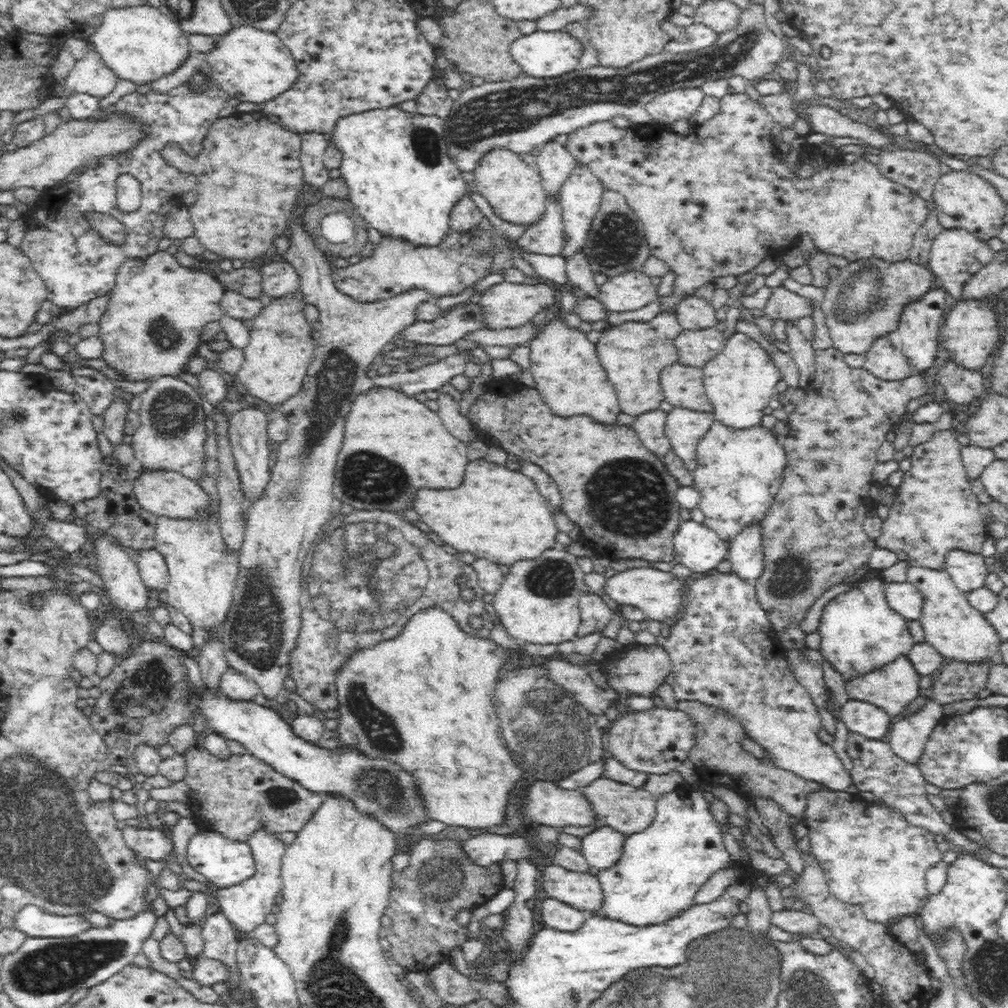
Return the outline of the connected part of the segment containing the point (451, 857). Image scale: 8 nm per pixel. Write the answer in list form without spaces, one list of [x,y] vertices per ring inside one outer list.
[[[422,838],[408,855],[407,867],[393,874],[394,902],[388,904],[388,914],[394,924],[388,930],[388,940],[396,963],[412,971],[426,971],[468,938],[466,925],[456,921],[460,910],[474,911],[507,887],[500,863],[479,865],[456,840]]]

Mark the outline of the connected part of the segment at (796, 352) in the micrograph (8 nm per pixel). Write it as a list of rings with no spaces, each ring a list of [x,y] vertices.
[[[786,320],[785,334],[789,346],[789,355],[794,359],[796,367],[799,369],[799,386],[807,388],[814,380],[816,374],[816,361],[814,358],[814,349],[809,340],[804,338],[802,332],[797,326],[796,320]]]

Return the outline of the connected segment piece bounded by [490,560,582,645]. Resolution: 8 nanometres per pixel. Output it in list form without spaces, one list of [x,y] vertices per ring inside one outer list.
[[[520,560],[510,566],[510,572],[505,577],[501,588],[494,595],[491,613],[498,615],[501,626],[506,633],[519,643],[560,644],[577,638],[581,610],[579,598],[544,598],[536,596],[528,588],[528,574],[530,574],[530,560]]]

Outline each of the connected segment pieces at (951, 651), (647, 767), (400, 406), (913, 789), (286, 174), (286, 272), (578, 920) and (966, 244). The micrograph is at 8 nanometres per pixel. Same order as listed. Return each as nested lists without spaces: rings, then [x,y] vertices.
[[[913,565],[906,570],[906,581],[923,597],[919,622],[926,643],[936,648],[943,657],[953,660],[978,662],[998,658],[998,647],[1002,642],[998,633],[990,627],[983,613],[970,606],[967,596],[954,585],[945,570]]]
[[[650,708],[624,714],[610,722],[604,731],[606,753],[626,768],[646,774],[668,774],[689,760],[690,752],[698,744],[696,721],[690,713],[677,708]]]
[[[372,386],[352,403],[345,421],[346,438],[338,452],[334,472],[333,495],[355,510],[389,510],[403,512],[410,508],[410,496],[416,488],[458,488],[468,464],[467,443],[450,434],[437,411],[432,411],[400,389]]]
[[[849,732],[846,752],[853,762],[853,767],[849,772],[856,789],[858,788],[862,792],[872,792],[877,803],[897,810],[913,825],[920,826],[924,830],[936,834],[936,836],[944,836],[945,841],[959,846],[966,853],[977,854],[976,852],[982,850],[980,844],[976,844],[974,839],[962,834],[962,831],[954,828],[954,825],[944,822],[942,813],[938,812],[928,800],[926,779],[923,777],[919,766],[906,762],[894,754],[887,739],[872,740],[855,732]]]
[[[242,113],[219,119],[210,127],[203,150],[196,157],[189,157],[178,146],[168,146],[160,154],[175,168],[197,178],[196,201],[189,207],[194,224],[194,236],[204,248],[229,260],[243,260],[247,265],[274,252],[276,241],[288,228],[290,214],[303,188],[301,168],[301,137],[270,121],[263,114]]]
[[[286,260],[266,264],[260,270],[260,286],[268,298],[278,298],[300,288],[298,273]]]
[[[545,897],[540,904],[540,920],[546,927],[559,931],[579,929],[587,918],[585,911],[552,897]]]
[[[944,229],[937,234],[931,244],[929,261],[926,267],[934,276],[940,278],[942,286],[948,290],[949,294],[954,296],[962,295],[962,290],[966,288],[966,282],[976,273],[980,272],[988,264],[995,252],[990,249],[986,241],[976,238],[967,230],[963,229]]]

